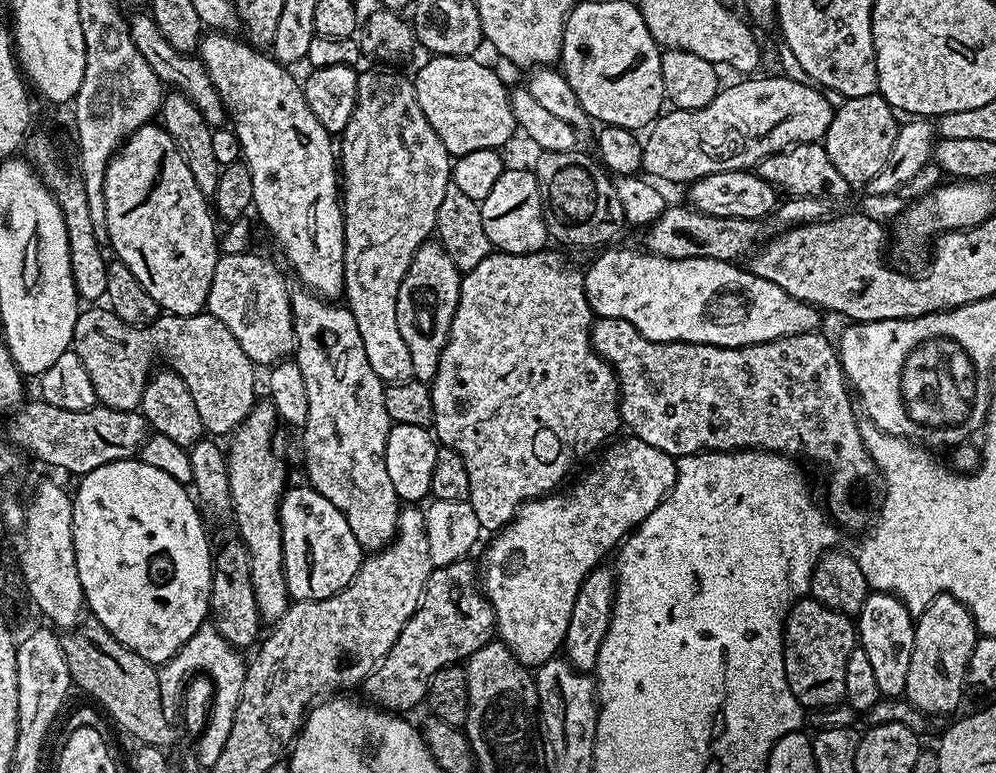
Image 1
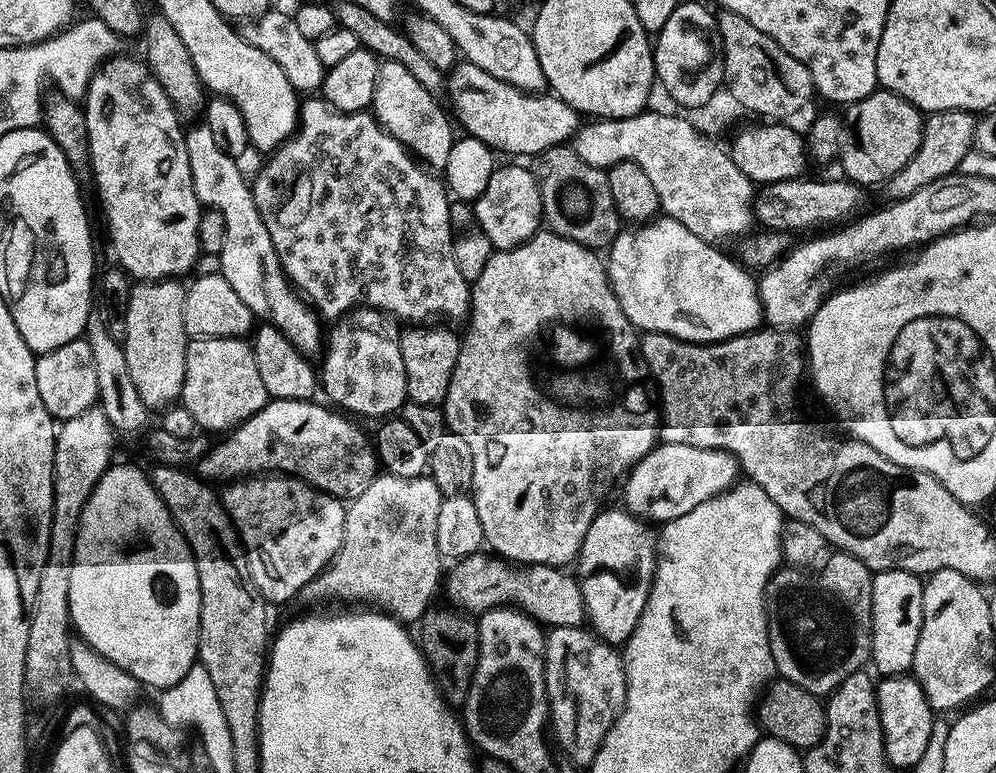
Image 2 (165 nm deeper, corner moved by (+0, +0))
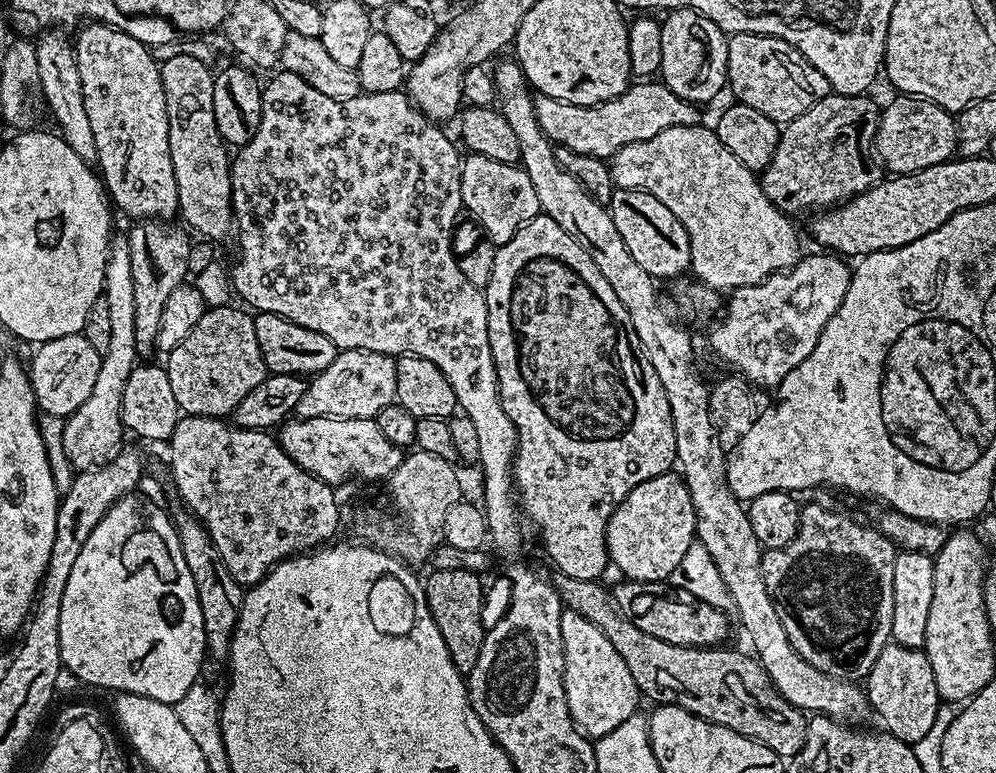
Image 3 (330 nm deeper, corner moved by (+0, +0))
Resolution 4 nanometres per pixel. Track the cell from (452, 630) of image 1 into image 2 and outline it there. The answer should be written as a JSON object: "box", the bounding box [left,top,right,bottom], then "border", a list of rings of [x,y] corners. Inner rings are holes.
{"box":[444,551,587,628],"border":[[[478,551],[457,561],[444,580],[447,600],[453,607],[472,616],[481,616],[490,609],[515,606],[537,623],[553,628],[581,627],[587,612],[579,581],[550,564],[514,565],[494,554]]]}

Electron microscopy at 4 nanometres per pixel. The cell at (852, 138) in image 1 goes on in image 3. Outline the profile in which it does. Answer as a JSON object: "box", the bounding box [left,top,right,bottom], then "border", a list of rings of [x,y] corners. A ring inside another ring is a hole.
{"box":[874,94,957,176],"border":[[[896,94],[893,97],[879,113],[874,145],[879,163],[887,171],[889,168],[889,173],[909,176],[911,172],[938,166],[957,155],[956,116],[953,113],[921,96]]]}

